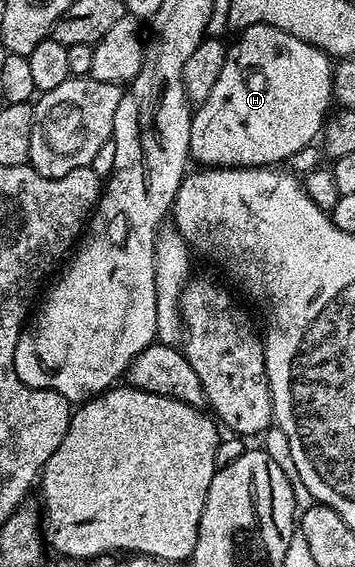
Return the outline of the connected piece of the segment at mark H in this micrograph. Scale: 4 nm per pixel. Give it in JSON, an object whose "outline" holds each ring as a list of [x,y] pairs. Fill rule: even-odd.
{"outline":[[[253,26],[241,31],[237,35],[238,43],[231,45],[226,52],[224,68],[220,68],[220,76],[208,100],[197,103],[190,119],[190,156],[193,161],[202,168],[213,168],[215,166],[269,166],[285,163],[286,158],[292,156],[305,146],[311,145],[321,135],[322,125],[326,123],[328,115],[332,110],[332,99],[334,96],[334,66],[329,54],[320,48],[292,36],[288,32],[280,32],[280,28],[271,26]]]}

